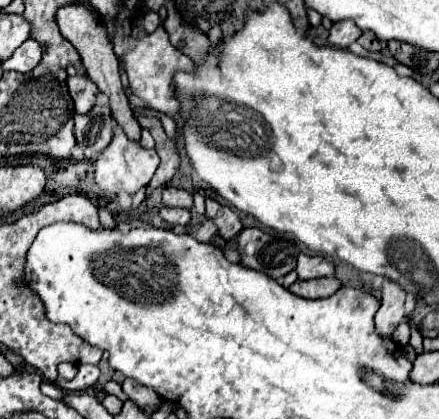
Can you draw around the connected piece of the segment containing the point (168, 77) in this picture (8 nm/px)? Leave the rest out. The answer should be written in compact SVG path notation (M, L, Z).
M120 28L118 34L116 34L116 40L114 40L114 52L126 64L128 82L130 82L130 88L132 88L134 96L144 100L154 110L160 110L164 114L176 116L178 110L180 110L180 100L176 96L174 74L180 72L180 70L182 72L196 72L196 66L188 56L184 56L180 50L176 50L170 44L166 30L158 28L156 32L148 34L146 38L134 40L134 38L124 38L122 28Z

